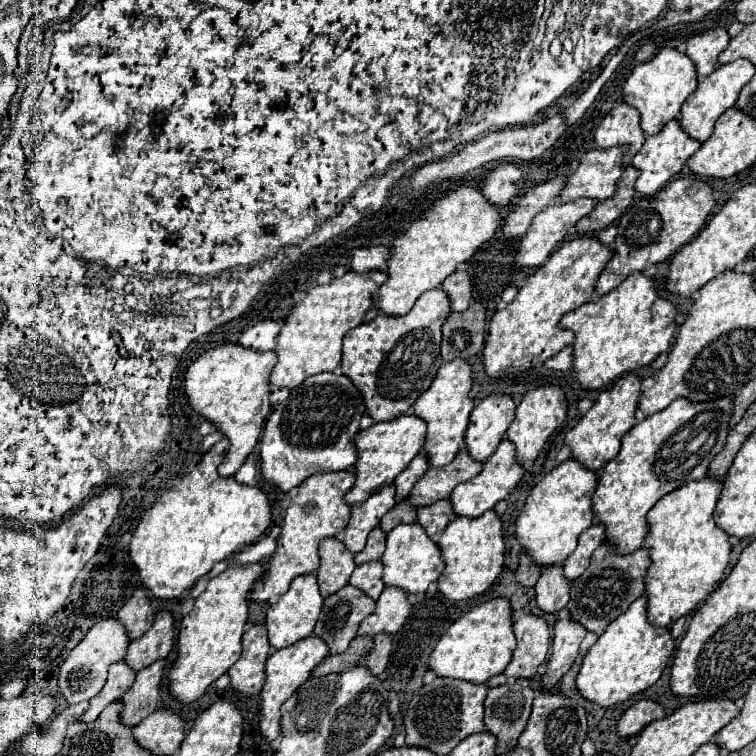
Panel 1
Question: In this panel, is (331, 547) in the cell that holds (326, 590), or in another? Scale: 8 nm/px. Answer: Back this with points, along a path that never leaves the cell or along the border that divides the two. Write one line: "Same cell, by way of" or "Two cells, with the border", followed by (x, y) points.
Same cell, by way of (323, 569)

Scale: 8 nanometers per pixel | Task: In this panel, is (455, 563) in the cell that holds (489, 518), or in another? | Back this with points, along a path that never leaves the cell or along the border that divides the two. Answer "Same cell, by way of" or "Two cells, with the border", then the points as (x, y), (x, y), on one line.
Same cell, by way of (465, 554), (457, 565)

